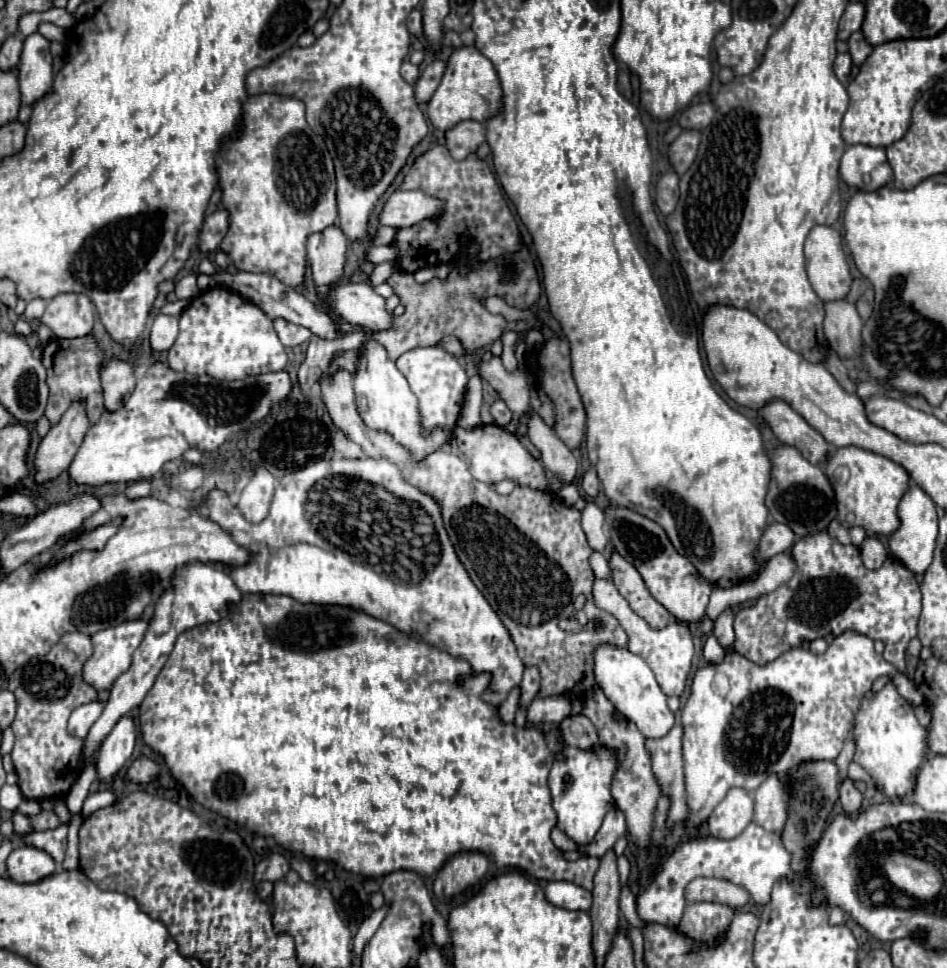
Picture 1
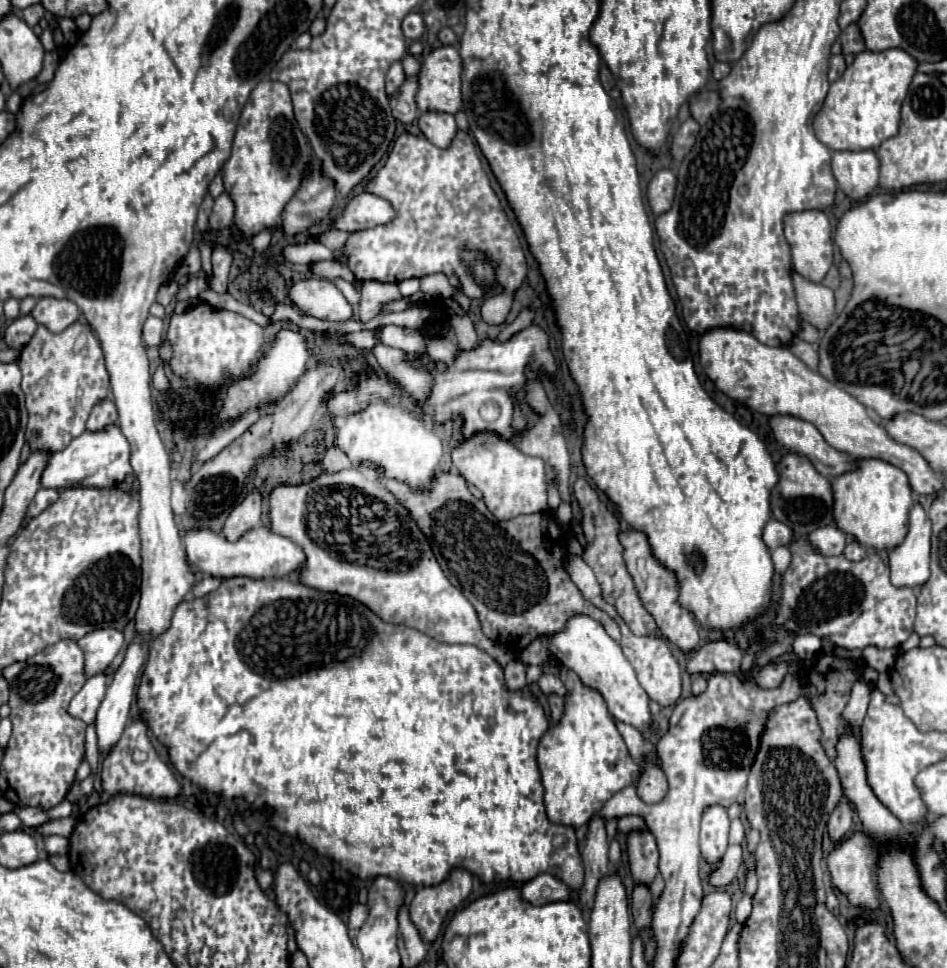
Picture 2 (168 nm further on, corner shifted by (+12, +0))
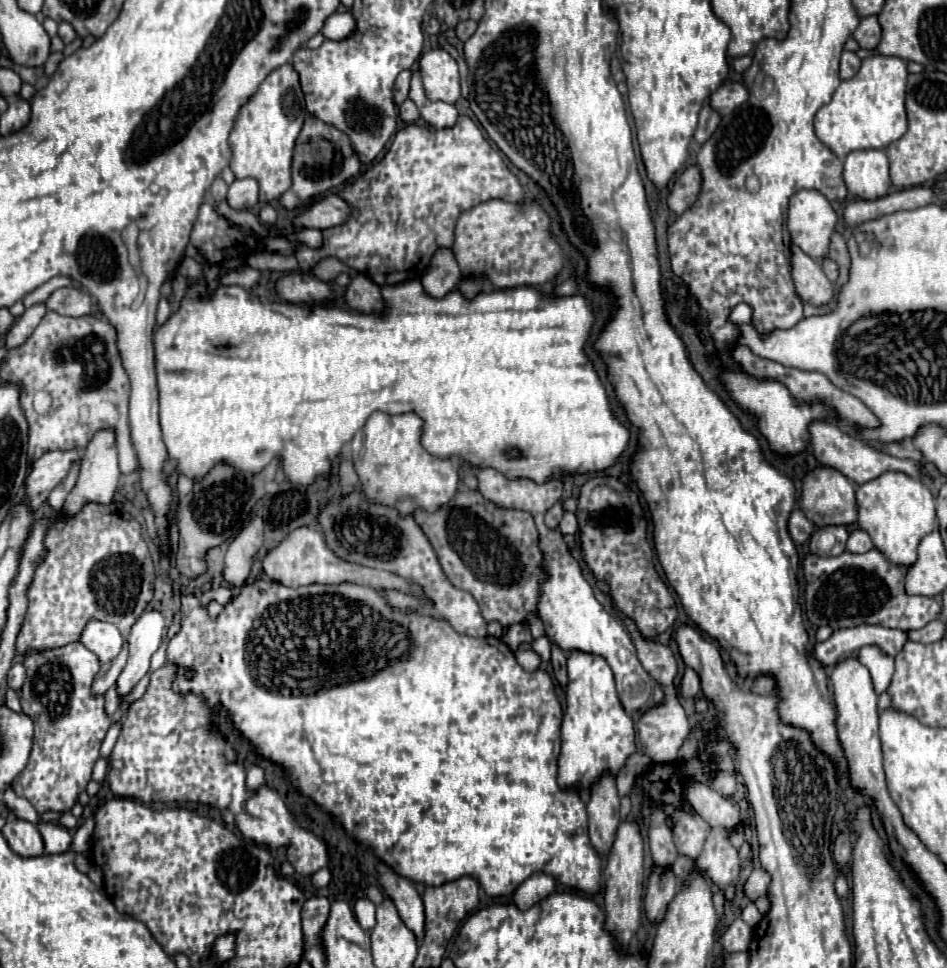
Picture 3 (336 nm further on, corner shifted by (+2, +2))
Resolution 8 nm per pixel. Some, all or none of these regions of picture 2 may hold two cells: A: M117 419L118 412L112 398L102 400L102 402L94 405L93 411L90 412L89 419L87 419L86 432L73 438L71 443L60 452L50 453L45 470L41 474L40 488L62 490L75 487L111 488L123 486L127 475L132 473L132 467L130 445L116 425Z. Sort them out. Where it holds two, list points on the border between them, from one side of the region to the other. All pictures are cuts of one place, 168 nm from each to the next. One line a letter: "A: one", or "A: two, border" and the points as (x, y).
A: two, border (115, 425), (110, 424), (97, 431), (86, 431)

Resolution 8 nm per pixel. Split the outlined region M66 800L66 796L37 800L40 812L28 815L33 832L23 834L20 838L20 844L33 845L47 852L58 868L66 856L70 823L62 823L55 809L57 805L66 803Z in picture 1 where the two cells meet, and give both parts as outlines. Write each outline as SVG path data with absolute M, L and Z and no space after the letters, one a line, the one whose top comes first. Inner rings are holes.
M51 797L37 800L40 806L40 812L35 815L28 815L28 818L33 827L33 831L46 831L58 828L61 826L61 820L55 812L56 806L62 803L66 803L67 797Z
M61 823L61 826L52 830L23 834L20 838L20 844L33 845L35 848L44 850L53 858L59 868L66 856L69 825L70 823Z

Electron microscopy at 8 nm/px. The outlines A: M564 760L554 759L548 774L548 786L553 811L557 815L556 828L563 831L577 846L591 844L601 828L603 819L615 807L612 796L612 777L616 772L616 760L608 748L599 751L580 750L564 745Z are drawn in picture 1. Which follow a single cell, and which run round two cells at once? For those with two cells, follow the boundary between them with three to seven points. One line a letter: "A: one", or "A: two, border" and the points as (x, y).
A: one

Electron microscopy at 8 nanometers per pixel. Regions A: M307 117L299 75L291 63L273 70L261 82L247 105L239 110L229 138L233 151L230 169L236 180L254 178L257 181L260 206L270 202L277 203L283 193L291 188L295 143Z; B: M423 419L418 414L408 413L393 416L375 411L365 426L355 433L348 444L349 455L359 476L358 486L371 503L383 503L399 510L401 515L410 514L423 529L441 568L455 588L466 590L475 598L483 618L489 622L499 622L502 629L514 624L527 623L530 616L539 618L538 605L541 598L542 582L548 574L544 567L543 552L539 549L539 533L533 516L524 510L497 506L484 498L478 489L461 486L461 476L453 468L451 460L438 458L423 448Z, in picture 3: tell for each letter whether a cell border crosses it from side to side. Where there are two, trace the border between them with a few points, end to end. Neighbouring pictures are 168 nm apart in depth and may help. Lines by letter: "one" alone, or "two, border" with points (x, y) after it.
A: one
B: two, border (458, 489), (445, 503), (434, 510), (417, 507), (412, 512), (412, 515)

